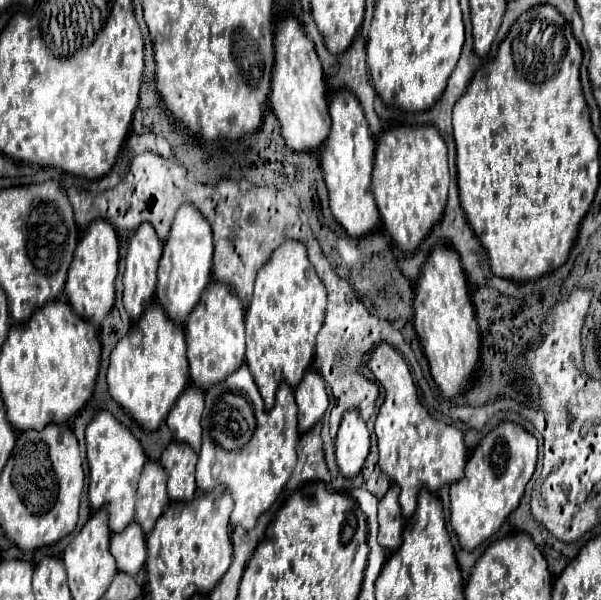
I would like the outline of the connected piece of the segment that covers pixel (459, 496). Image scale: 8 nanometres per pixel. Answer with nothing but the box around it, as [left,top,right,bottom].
[451,420,537,550]

